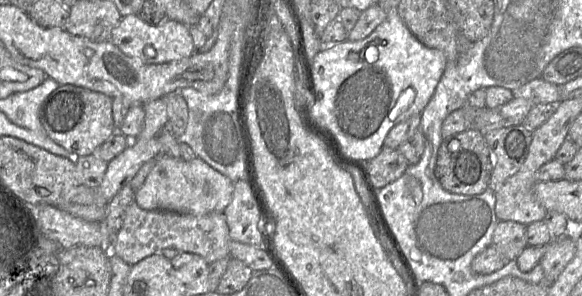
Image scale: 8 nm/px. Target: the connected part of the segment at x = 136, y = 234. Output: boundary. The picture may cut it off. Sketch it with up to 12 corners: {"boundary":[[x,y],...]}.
{"boundary":[[132,202],[110,254],[130,266],[164,249],[230,257],[223,213]]}

